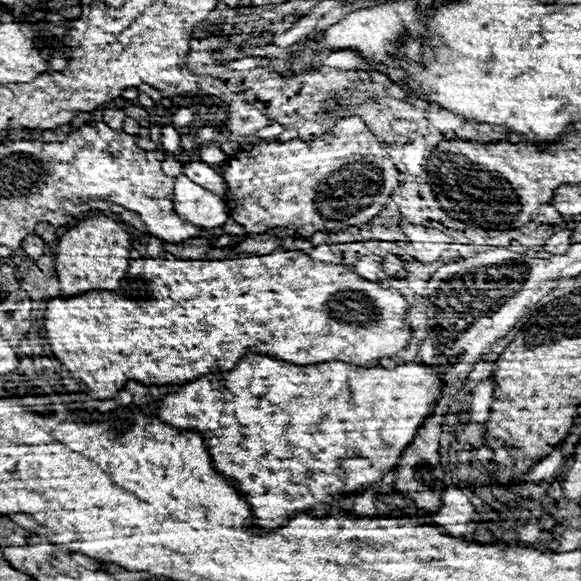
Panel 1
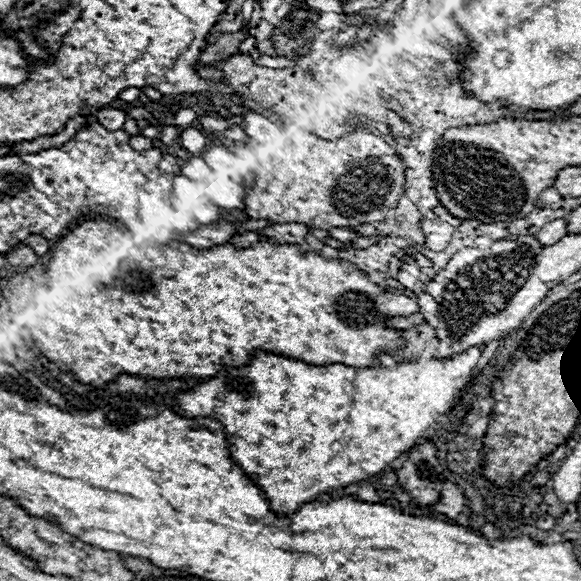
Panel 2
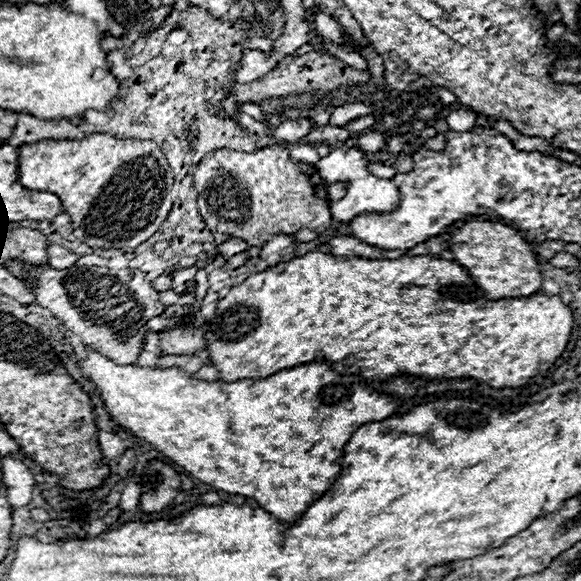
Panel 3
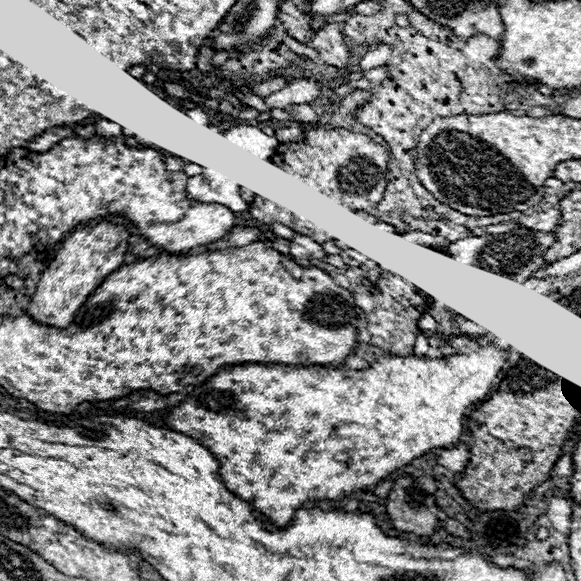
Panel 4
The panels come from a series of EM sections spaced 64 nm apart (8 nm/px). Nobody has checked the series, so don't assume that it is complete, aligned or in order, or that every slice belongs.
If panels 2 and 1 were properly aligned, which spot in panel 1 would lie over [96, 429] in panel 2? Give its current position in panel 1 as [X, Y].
[99, 438]

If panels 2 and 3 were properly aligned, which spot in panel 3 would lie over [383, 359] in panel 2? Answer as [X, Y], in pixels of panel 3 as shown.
[198, 376]

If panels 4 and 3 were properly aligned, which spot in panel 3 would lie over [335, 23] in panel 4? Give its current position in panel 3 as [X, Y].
[237, 45]

